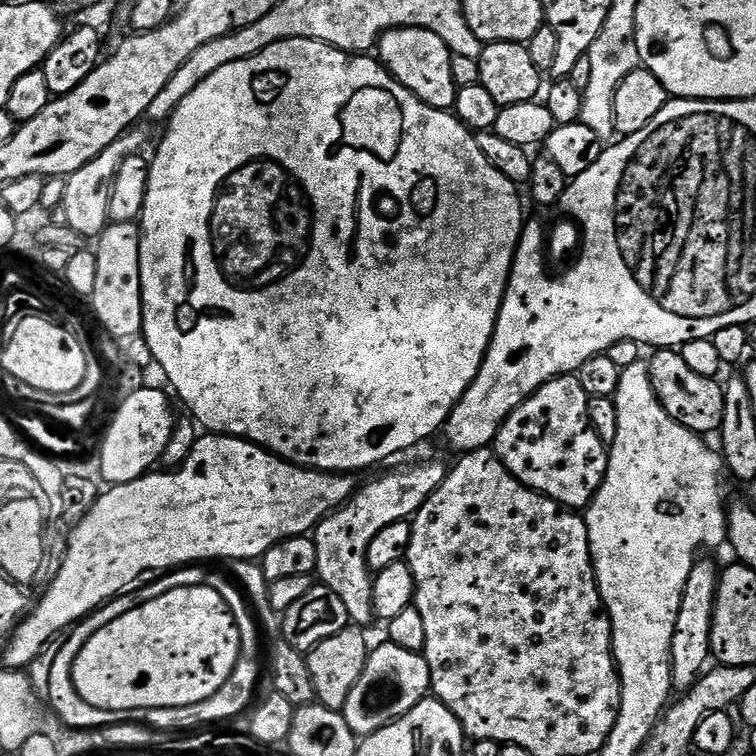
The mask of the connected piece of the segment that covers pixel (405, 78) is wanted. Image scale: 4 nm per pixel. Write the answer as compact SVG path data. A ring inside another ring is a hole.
M391 28L380 38L378 59L396 81L409 88L422 102L432 108L455 109L457 87L452 69L452 51L425 28Z

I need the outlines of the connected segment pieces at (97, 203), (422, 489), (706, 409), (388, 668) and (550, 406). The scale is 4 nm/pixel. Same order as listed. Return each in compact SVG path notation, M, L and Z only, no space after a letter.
M129 130L120 136L98 158L86 162L82 170L78 170L73 176L66 179L66 194L63 205L66 208L68 227L78 230L85 238L98 238L104 233L110 221L108 211L110 210L110 194L114 186L114 178L120 169L120 163L128 156L135 156L141 151L144 144L144 136L140 130Z
M428 460L425 464L412 464L409 468L400 468L397 472L388 472L381 480L370 481L365 488L364 485L357 487L352 497L341 508L331 512L329 516L324 517L316 525L314 539L318 550L318 562L316 563L315 575L318 577L319 583L325 584L327 588L334 590L334 594L338 594L338 598L342 598L342 603L346 605L348 611L349 621L364 626L367 625L367 620L373 619L374 616L376 598L376 592L372 588L374 573L368 567L370 542L374 542L374 537L382 530L386 530L386 526L390 526L399 520L412 520L416 511L428 501L430 494L434 494L434 490L438 490L438 486L442 486L442 482L448 477L449 471L450 468L447 463L444 465L440 460Z
M662 348L651 353L652 360L647 361L650 370L650 382L658 402L682 426L697 434L704 432L719 433L724 409L724 389L719 379L703 376L686 366L686 358L680 356L675 348Z
M383 642L371 649L368 661L362 670L362 678L354 682L350 698L346 698L342 709L346 726L358 738L363 738L390 726L402 714L410 714L418 702L422 702L432 692L432 675L428 659L419 652L404 650L402 646Z
M575 375L557 376L549 384L542 385L533 396L523 400L510 413L504 425L498 430L494 441L496 457L503 462L506 470L510 470L514 478L518 478L518 482L573 510L587 509L597 490L602 486L608 469L609 449L592 429L588 417L589 399L586 390L582 390L582 382Z

